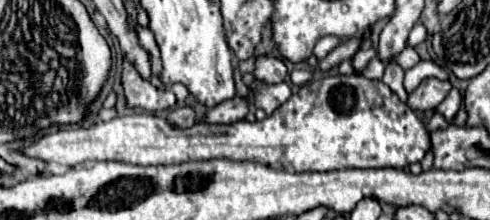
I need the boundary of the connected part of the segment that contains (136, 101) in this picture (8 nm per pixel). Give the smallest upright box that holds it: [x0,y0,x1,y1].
[122,61,176,111]

